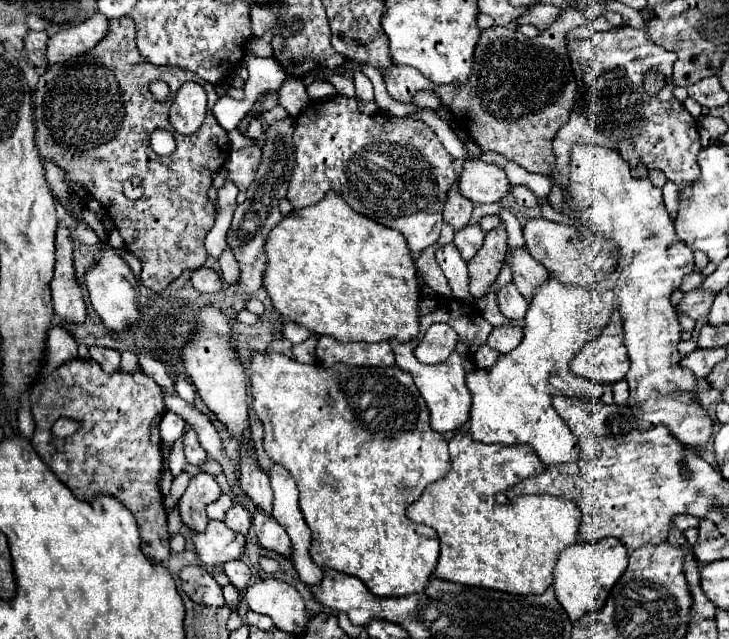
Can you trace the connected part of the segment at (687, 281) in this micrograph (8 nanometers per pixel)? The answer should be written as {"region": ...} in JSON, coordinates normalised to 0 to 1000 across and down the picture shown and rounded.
{"region":[[[957,424],[941,430],[941,433],[938,433],[938,443],[936,443],[936,459],[944,459],[944,455],[957,452],[957,449],[963,446],[963,440],[966,440],[966,430],[960,430]]]}

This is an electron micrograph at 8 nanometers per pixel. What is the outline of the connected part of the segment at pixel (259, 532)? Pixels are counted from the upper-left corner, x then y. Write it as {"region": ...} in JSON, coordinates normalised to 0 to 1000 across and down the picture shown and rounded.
{"region":[[[357,800],[346,806],[346,828],[354,840],[354,850],[365,862],[376,862],[392,875],[401,875],[401,850],[392,831],[376,815],[376,809],[362,809]]]}

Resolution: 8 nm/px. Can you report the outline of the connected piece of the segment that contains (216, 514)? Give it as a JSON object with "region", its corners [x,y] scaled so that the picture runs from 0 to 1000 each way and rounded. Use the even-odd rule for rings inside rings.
{"region":[[[302,775],[302,781],[299,781],[299,784],[294,784],[294,787],[288,787],[288,790],[283,793],[283,803],[285,803],[285,809],[288,809],[288,812],[307,815],[310,800],[313,800],[318,790],[321,790],[321,784],[318,784],[318,778],[316,778],[316,775]]]}

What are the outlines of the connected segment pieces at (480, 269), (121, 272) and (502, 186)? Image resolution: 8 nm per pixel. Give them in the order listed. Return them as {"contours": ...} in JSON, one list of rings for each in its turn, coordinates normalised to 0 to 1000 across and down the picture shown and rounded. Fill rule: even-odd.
{"contours":[[[[686,349],[675,362],[667,365],[661,390],[653,396],[653,402],[642,412],[645,427],[645,459],[650,468],[664,465],[672,455],[672,446],[680,440],[694,399],[694,374],[697,365],[691,352]]],[[[143,383],[140,387],[140,408],[121,421],[118,443],[123,455],[123,474],[129,487],[137,493],[140,505],[156,518],[167,521],[181,512],[192,499],[192,474],[189,474],[189,440],[176,421],[176,412],[162,399],[159,390]]],[[[661,249],[639,252],[636,268],[631,271],[631,299],[650,321],[683,318],[697,305],[700,293],[694,268]]]]}

